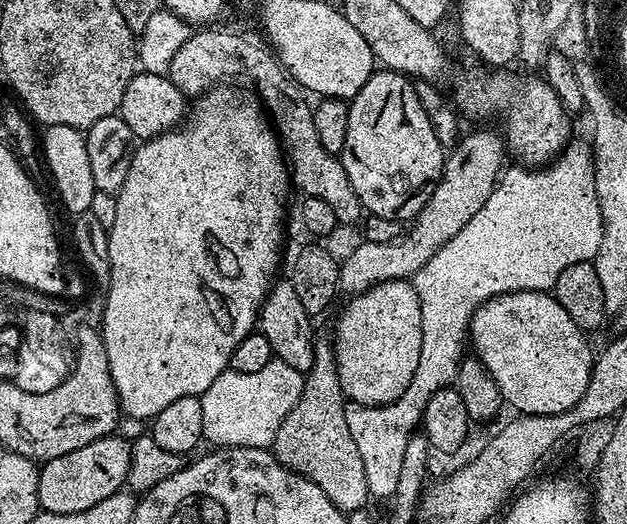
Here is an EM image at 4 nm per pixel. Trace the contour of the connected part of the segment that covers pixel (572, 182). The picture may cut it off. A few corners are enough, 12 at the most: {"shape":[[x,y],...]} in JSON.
{"shape":[[593,148],[510,166],[412,277],[407,389],[346,406],[372,496],[395,493],[427,401],[488,299],[599,253]]}

